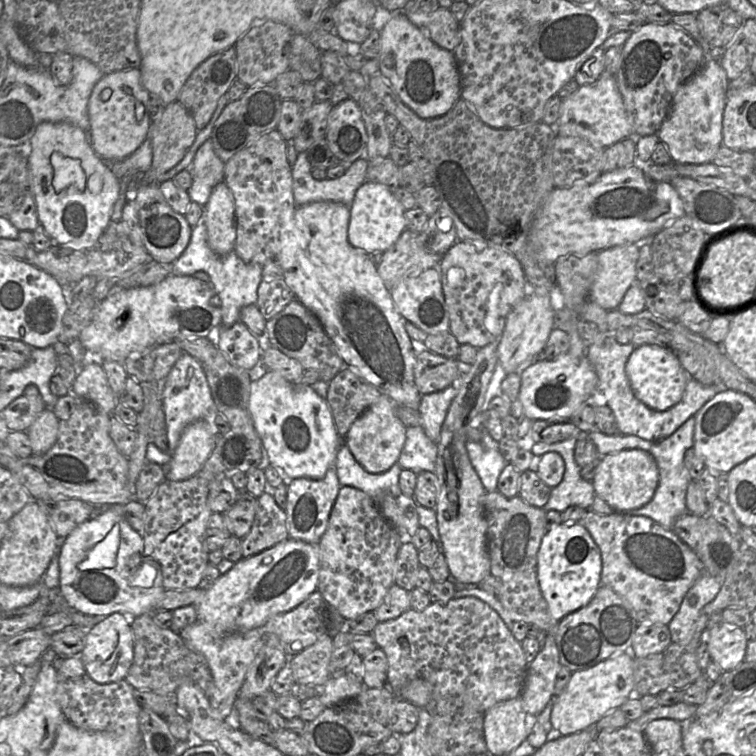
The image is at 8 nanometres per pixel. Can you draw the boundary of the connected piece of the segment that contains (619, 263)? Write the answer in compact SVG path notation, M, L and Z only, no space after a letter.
M624 244L598 252L598 267L588 299L606 310L617 309L636 280L639 245Z

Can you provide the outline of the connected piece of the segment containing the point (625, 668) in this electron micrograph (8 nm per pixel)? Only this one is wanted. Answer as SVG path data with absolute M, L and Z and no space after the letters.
M624 652L591 668L572 672L568 684L557 697L551 711L551 724L555 733L572 735L591 728L604 715L618 709L634 695L633 661L631 652Z

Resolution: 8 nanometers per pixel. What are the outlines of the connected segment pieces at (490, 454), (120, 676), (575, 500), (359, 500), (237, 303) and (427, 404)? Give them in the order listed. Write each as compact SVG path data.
M481 414L469 422L469 426L479 428L482 433L480 442L467 441L466 449L471 464L480 478L487 493L497 492L497 481L508 464L500 454L498 442L481 425Z
M113 613L101 619L86 635L80 658L90 678L99 684L123 680L134 659L134 640L131 628L132 618L122 613Z
M571 437L553 444L533 443L530 447L530 452L534 457L541 457L545 453L555 452L563 458L565 463L565 472L561 483L551 488L550 498L542 508L546 513L551 510L561 513L570 506L590 510L593 504L596 495L594 487L591 482L585 481L581 477L581 468L574 460L576 442L577 439Z
M341 486L331 511L328 527L319 542L320 571L318 590L329 606L334 607L346 620L374 612L383 602L395 581L395 563L402 545L401 536L387 519L375 500L367 493L351 486Z
M201 219L192 228L190 242L182 255L173 263L172 274L175 276L193 276L202 271L209 275L211 283L221 302L221 327L230 327L240 321L240 310L244 306L256 305L258 300L258 287L262 281L262 266L257 263L244 262L235 252L226 255L215 253L208 245L207 228Z
M449 386L444 390L422 395L419 406L421 426L426 435L435 443L439 443L441 429L449 407L457 395L457 389Z

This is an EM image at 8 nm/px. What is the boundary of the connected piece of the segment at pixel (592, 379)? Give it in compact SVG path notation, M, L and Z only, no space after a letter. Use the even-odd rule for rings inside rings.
M569 352L560 354L556 360L543 360L521 372L518 395L523 414L530 420L547 420L551 417L570 418L588 404L588 398L598 391L598 377L587 356L577 357Z

